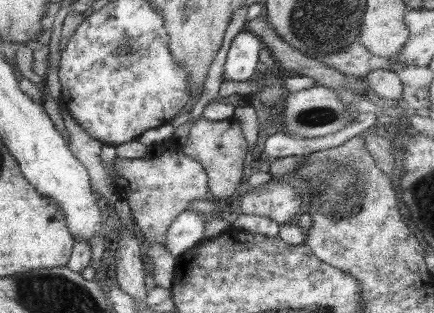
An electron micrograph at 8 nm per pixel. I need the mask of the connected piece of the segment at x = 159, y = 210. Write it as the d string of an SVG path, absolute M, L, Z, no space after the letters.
M175 151L177 155L159 155L153 159L119 159L113 161L113 184L115 184L117 195L125 199L130 207L134 227L139 230L143 244L160 243L165 247L165 232L173 223L173 218L179 212L189 209L193 199L204 199L208 187L206 185L206 173L194 159L187 157L181 151Z

